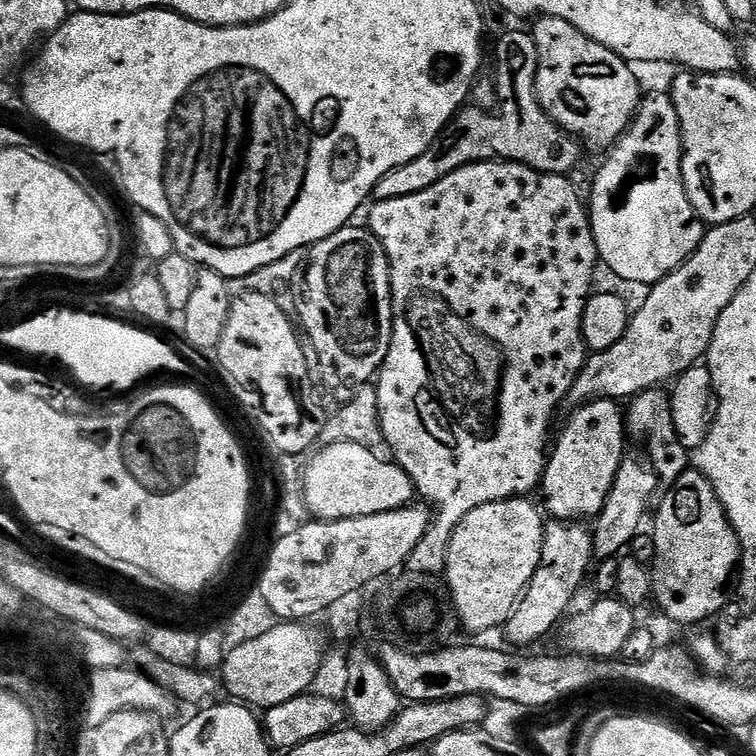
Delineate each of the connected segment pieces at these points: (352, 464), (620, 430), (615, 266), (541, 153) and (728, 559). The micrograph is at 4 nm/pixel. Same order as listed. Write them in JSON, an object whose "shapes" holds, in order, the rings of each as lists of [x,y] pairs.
{"shapes":[[[[342,441],[323,445],[321,452],[303,469],[305,506],[316,520],[345,520],[407,508],[417,495],[412,479],[391,459],[383,460],[366,445]]],[[[592,400],[588,404],[581,404],[575,409],[576,412],[568,420],[568,425],[560,432],[560,437],[555,437],[554,443],[550,448],[550,455],[547,457],[544,465],[544,479],[542,481],[542,493],[544,492],[544,504],[543,507],[548,507],[547,515],[549,517],[566,520],[569,522],[588,522],[593,518],[600,515],[601,510],[604,508],[606,498],[610,494],[610,490],[614,486],[614,478],[618,474],[618,470],[622,466],[622,462],[626,459],[626,452],[624,452],[624,436],[626,440],[626,416],[622,411],[621,405],[614,400]]],[[[667,91],[656,92],[641,99],[640,109],[632,123],[612,145],[605,155],[609,156],[605,158],[604,165],[596,172],[596,181],[592,184],[592,204],[590,200],[596,254],[599,263],[603,267],[605,264],[620,280],[643,286],[654,285],[678,270],[678,266],[682,266],[682,262],[686,262],[702,242],[706,225],[697,216],[684,189],[680,153],[678,110],[674,110],[674,102]]],[[[527,31],[508,32],[496,44],[496,92],[500,95],[500,116],[491,116],[488,112],[483,112],[480,108],[465,107],[456,113],[453,120],[444,128],[444,132],[433,142],[414,162],[406,162],[406,166],[398,166],[390,174],[386,174],[374,186],[371,199],[389,200],[390,198],[406,198],[406,194],[418,194],[434,182],[446,178],[446,174],[454,174],[467,164],[477,164],[483,160],[509,160],[515,164],[525,164],[539,172],[549,172],[555,176],[568,176],[571,168],[580,160],[582,145],[576,137],[559,128],[556,123],[549,118],[546,110],[536,97],[536,67],[538,66],[538,50],[536,41],[532,39]]],[[[683,472],[677,480],[671,481],[669,488],[672,489],[665,494],[656,512],[656,529],[650,532],[656,547],[656,557],[650,567],[654,604],[676,624],[700,624],[719,617],[729,607],[728,583],[731,580],[733,583],[740,566],[740,543],[722,502],[718,502],[718,494],[714,494],[714,486],[710,486],[700,472]]]]}

